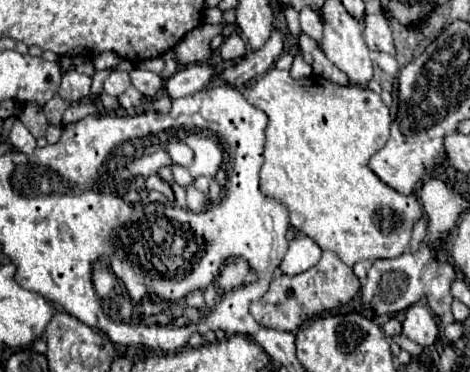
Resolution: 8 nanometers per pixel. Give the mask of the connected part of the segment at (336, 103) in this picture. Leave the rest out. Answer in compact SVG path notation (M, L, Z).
M275 67L259 75L241 91L253 107L269 117L259 189L289 211L291 225L297 231L311 237L323 251L337 253L349 267L363 260L393 259L407 251L413 225L423 217L421 203L417 203L415 195L397 193L367 167L369 157L387 143L391 127L389 109L377 93L341 87L317 75L297 81L287 71Z

